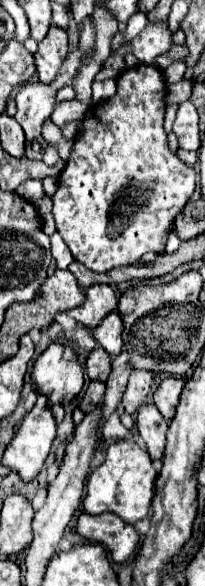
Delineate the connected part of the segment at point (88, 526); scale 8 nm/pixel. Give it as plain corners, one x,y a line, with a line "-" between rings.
86,512
80,514
76,532
90,542
98,542
106,546
110,550
112,560
118,564
126,562
134,554
140,542
140,536
134,530
134,526
126,524
120,516
112,512
104,512
98,516
92,516

